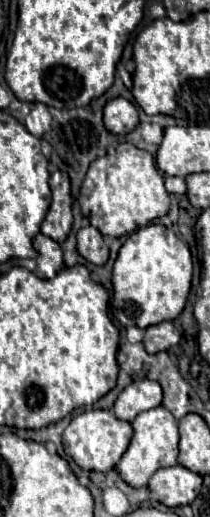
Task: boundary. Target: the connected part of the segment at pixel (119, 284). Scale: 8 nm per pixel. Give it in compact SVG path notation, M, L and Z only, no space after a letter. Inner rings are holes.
M149 224L135 230L121 246L113 266L111 310L123 326L147 328L165 320L175 320L191 290L191 252L187 244L167 226Z

